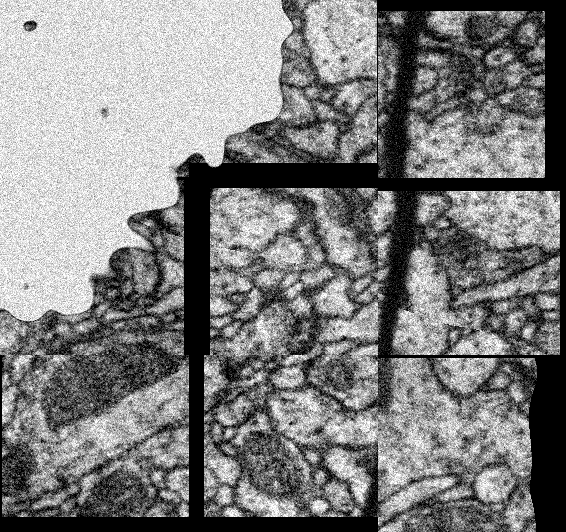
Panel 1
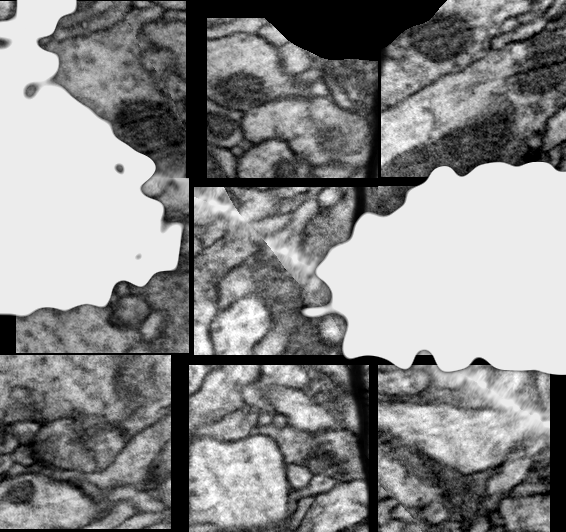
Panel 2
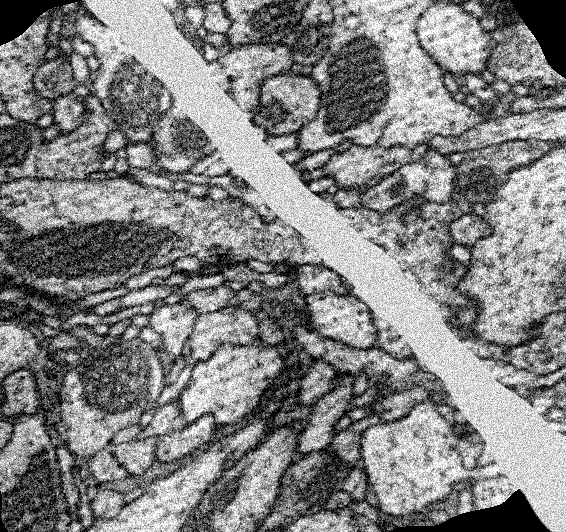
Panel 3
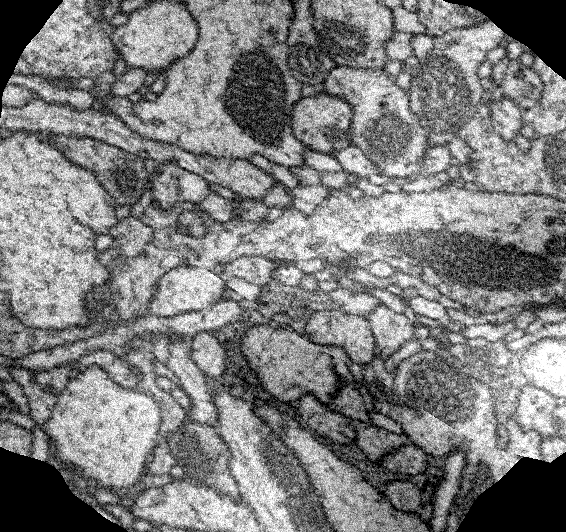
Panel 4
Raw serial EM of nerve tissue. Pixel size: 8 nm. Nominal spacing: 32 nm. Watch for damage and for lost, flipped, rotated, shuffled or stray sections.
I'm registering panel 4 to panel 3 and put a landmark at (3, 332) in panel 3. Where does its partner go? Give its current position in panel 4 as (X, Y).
(557, 352)

